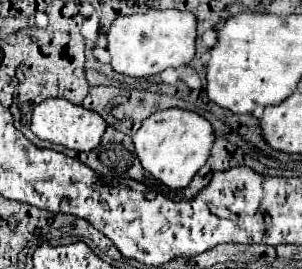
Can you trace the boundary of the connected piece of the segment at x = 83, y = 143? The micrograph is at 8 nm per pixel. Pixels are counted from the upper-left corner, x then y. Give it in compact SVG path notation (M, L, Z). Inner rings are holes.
M47 99L39 103L39 107L33 109L33 117L31 117L31 131L39 139L51 141L55 145L63 145L73 151L93 151L99 145L105 129L107 123L103 123L103 117L95 115L93 111L87 111L81 105L67 103L65 99Z

